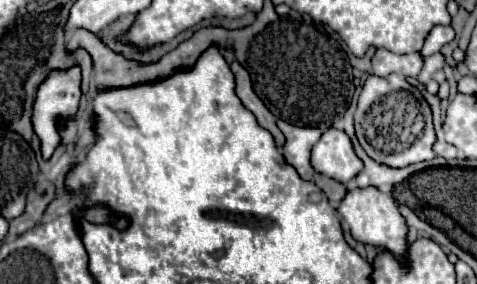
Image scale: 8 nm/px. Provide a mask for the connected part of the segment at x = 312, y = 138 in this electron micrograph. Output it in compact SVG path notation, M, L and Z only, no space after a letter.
M277 120L277 126L285 134L285 146L281 148L285 160L297 170L297 174L303 180L311 180L313 166L311 166L309 156L311 156L313 144L321 136L321 130L317 130L317 128L299 128L299 126L293 126L285 120Z

